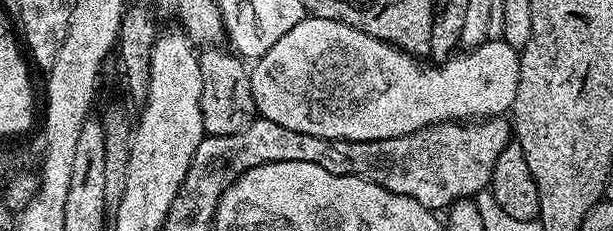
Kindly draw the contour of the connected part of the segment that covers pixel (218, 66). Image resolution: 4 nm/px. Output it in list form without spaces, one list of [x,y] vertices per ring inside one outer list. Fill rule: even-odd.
[[[203,50],[198,53],[201,72],[200,110],[203,131],[208,136],[237,134],[257,116],[251,93],[249,68],[238,55],[232,54],[230,51],[227,51],[228,53],[215,51],[219,50]]]

